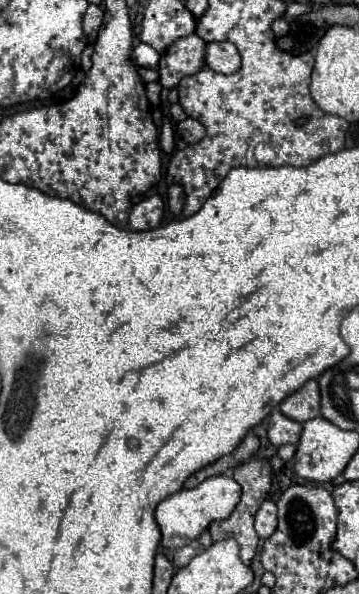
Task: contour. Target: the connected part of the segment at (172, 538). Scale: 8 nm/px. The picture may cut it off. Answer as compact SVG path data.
M225 474L207 478L197 488L191 488L191 490L183 488L183 490L167 496L163 502L159 502L159 506L155 510L155 518L157 518L157 524L163 534L163 546L172 550L187 546L189 542L199 538L201 532L205 532L213 520L221 522L221 520L229 518L229 514L235 510L235 506L239 502L239 498L241 498L241 486L231 476L225 476Z

